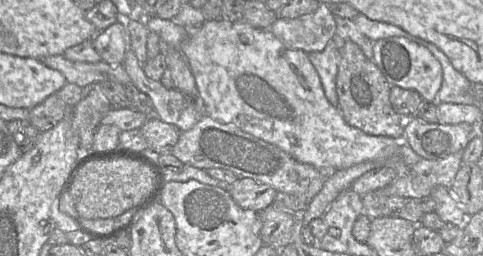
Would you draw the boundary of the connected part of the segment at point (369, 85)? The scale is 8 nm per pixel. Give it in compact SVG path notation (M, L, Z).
M340 39L340 62L338 66L336 88L338 107L345 121L373 136L387 136L402 140L404 121L390 103L390 88L386 77L373 60L368 59L361 48L350 40Z

